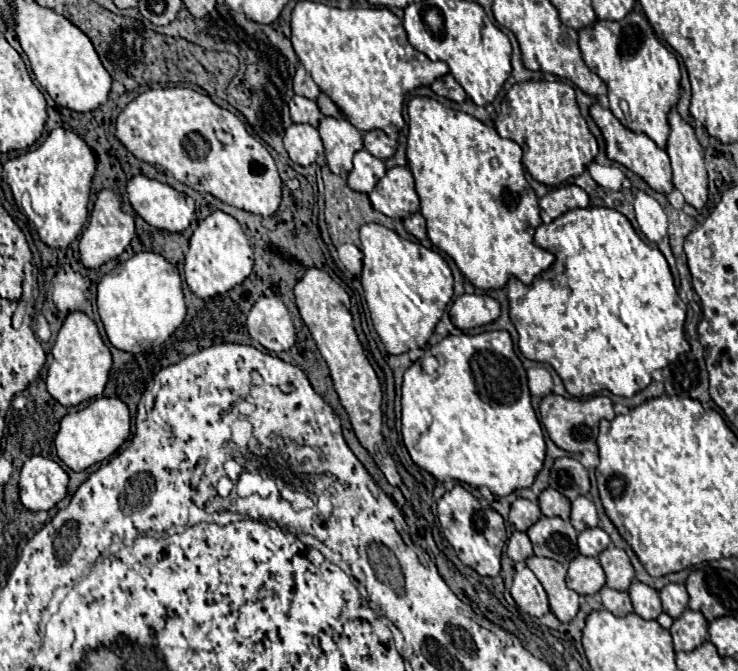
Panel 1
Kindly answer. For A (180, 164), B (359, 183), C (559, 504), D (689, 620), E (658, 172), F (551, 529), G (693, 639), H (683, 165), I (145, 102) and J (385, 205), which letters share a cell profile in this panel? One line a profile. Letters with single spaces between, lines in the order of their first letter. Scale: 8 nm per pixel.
A I
B
C
D G
E
F
H
J

